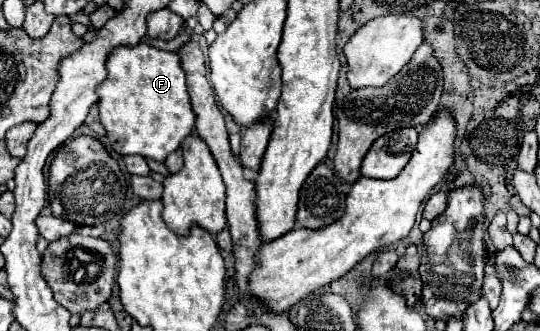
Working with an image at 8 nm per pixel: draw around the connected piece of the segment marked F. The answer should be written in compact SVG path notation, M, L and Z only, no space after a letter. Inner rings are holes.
M137 44L131 48L117 48L109 54L107 80L97 88L99 116L107 130L111 146L117 154L139 154L157 162L165 162L167 156L179 148L179 144L195 130L195 112L185 86L185 72L175 52L165 52L149 44Z

